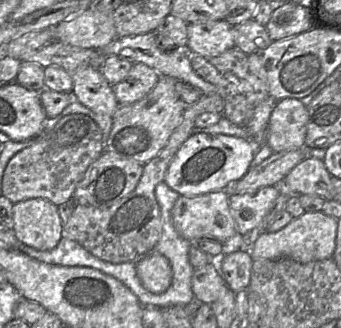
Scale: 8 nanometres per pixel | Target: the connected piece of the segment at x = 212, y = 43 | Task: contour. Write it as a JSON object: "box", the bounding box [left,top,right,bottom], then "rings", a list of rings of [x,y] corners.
{"box":[186,20,235,57],"rings":[[[225,20],[187,25],[186,51],[191,55],[216,57],[235,47],[235,29]]]}

